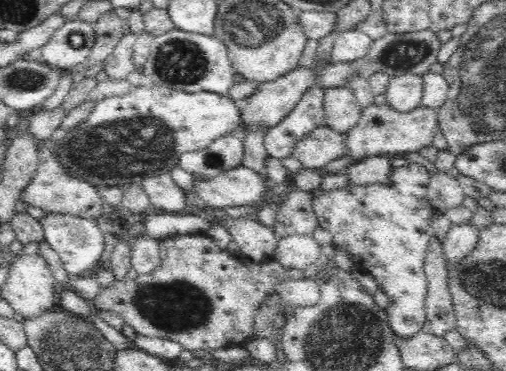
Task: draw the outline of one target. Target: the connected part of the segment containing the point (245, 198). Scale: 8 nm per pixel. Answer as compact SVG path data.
M242 165L223 171L214 178L194 181L194 192L207 207L215 209L259 206L268 189L267 177Z

